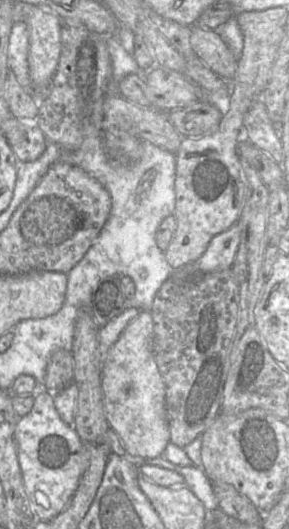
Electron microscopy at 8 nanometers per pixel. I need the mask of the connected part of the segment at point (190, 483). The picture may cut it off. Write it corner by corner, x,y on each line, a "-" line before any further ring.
128,452
125,453
125,457
127,461
132,462
138,468
143,464
150,464
179,473
183,476
187,488
201,501
208,513
218,508
212,482
206,476
202,467
176,465
163,457
144,459
132,456

